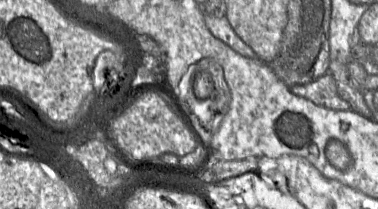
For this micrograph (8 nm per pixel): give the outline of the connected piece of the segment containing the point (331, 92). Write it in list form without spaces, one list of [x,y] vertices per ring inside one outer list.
[[[329,69],[327,73],[311,83],[291,86],[290,91],[322,107],[340,111],[351,109],[348,102],[339,96],[336,81]]]

